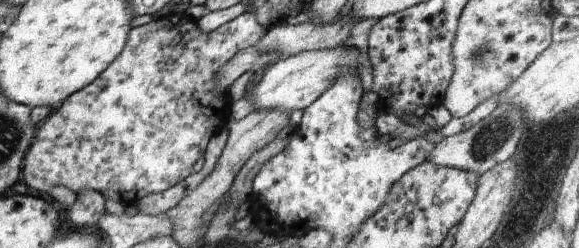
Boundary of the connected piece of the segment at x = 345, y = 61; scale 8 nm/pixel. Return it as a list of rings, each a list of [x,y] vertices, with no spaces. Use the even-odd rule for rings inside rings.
[[[337,45],[280,58],[265,68],[263,78],[251,94],[255,95],[255,109],[281,109],[291,115],[295,110],[307,108],[333,85],[338,77],[357,71],[358,54],[357,49],[344,49],[343,45]]]

